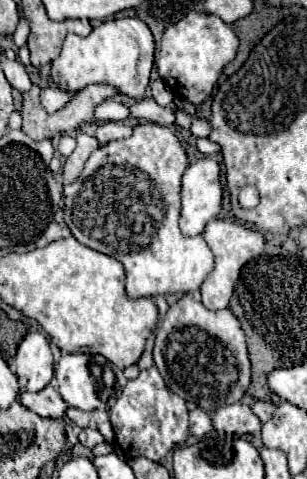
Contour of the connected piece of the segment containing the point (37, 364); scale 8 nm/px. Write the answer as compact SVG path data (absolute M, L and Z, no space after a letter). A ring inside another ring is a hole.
M29 331L21 341L17 355L17 377L25 391L37 393L53 379L53 355L49 341L39 331Z

